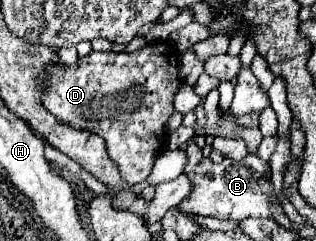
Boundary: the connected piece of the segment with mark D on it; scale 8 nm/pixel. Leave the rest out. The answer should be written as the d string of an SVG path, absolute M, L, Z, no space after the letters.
M151 42L131 54L91 52L87 58L79 58L77 68L59 64L59 66L47 66L45 72L49 74L43 92L45 108L75 128L83 128L99 134L105 140L107 152L111 160L117 162L123 178L129 184L143 182L151 174L157 152L165 146L165 138L167 138L165 124L175 110L173 96L183 86L179 78L179 52L171 48L167 42Z

